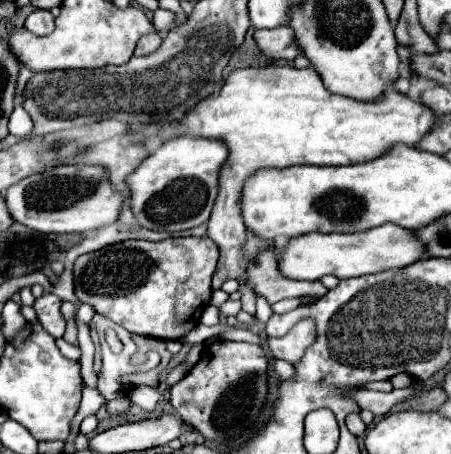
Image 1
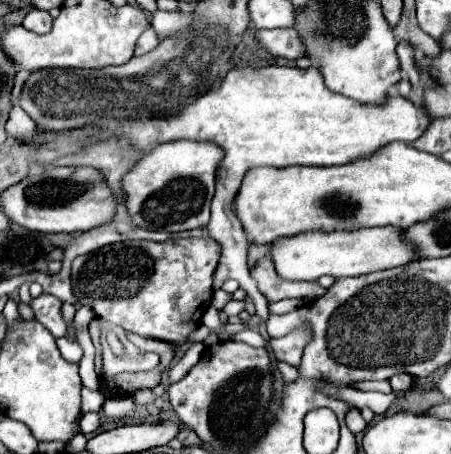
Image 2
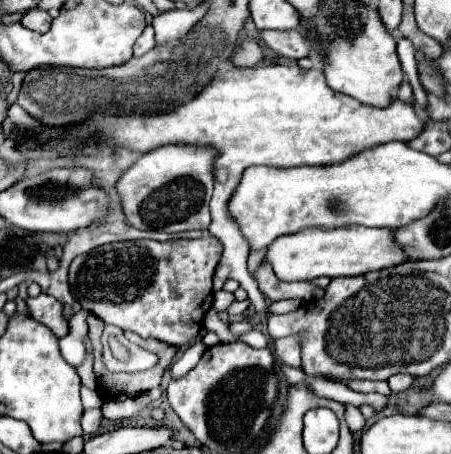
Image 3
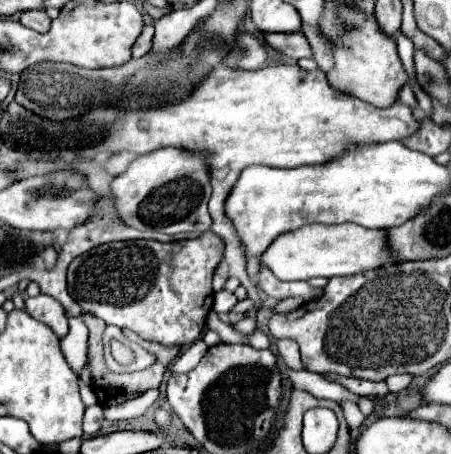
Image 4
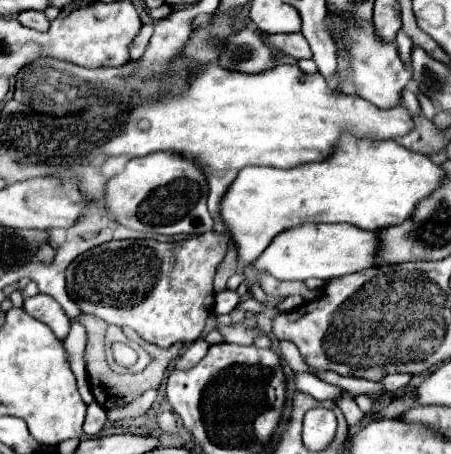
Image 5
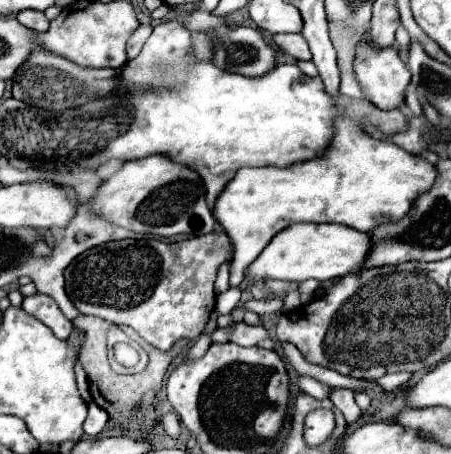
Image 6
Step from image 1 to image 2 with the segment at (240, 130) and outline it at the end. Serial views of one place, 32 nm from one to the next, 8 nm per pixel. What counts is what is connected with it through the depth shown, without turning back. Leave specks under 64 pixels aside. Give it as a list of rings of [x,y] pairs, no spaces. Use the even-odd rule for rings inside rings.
[[[264,66],[264,68],[232,68],[220,80],[216,80],[216,86],[212,88],[212,92],[206,92],[194,104],[184,106],[180,116],[172,116],[164,120],[126,120],[126,138],[130,140],[132,146],[138,146],[142,150],[146,150],[154,142],[170,142],[170,140],[182,140],[182,138],[208,140],[224,148],[226,156],[218,168],[216,196],[212,200],[212,216],[206,226],[210,238],[214,238],[222,246],[222,256],[214,272],[214,290],[218,290],[228,278],[238,280],[240,288],[246,290],[254,298],[256,316],[266,322],[270,316],[268,300],[258,292],[256,282],[250,278],[248,264],[246,264],[248,238],[244,236],[242,224],[232,208],[236,192],[240,190],[240,184],[246,172],[258,166],[286,168],[286,166],[298,166],[298,164],[304,164],[304,166],[348,164],[358,158],[372,156],[374,152],[378,152],[380,148],[396,140],[412,144],[426,132],[430,122],[432,118],[428,116],[424,106],[416,106],[412,100],[396,96],[396,94],[388,94],[384,104],[362,104],[342,94],[334,94],[324,86],[324,78],[320,76],[320,70],[314,66],[306,70],[300,70],[296,66]]]

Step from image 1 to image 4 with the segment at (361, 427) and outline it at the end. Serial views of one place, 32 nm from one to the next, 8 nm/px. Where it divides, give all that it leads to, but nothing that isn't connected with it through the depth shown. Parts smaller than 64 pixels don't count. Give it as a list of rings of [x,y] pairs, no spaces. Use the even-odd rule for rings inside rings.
[[[344,402],[342,408],[344,408],[344,418],[346,418],[346,422],[348,422],[350,428],[360,428],[364,424],[366,418],[364,418],[364,414],[360,412],[360,408],[356,404]]]

